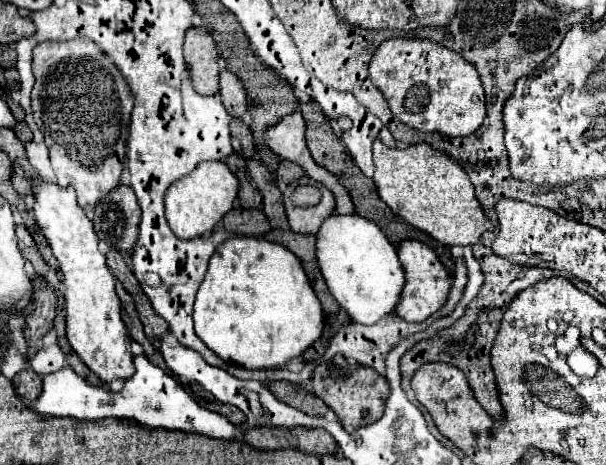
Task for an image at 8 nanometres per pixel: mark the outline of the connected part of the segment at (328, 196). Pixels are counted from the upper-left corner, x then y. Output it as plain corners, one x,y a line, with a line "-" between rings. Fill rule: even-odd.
301,178
297,182
291,182
283,194
283,200
285,200
285,212
287,212
287,218
289,218
289,226
293,232
297,234
317,234
323,220
329,218
331,214
335,214
335,196
331,190
327,190
323,186
323,200
319,206
311,206
311,208
299,208
291,202
291,196
295,192
297,186
321,186
319,182
311,180
311,178

